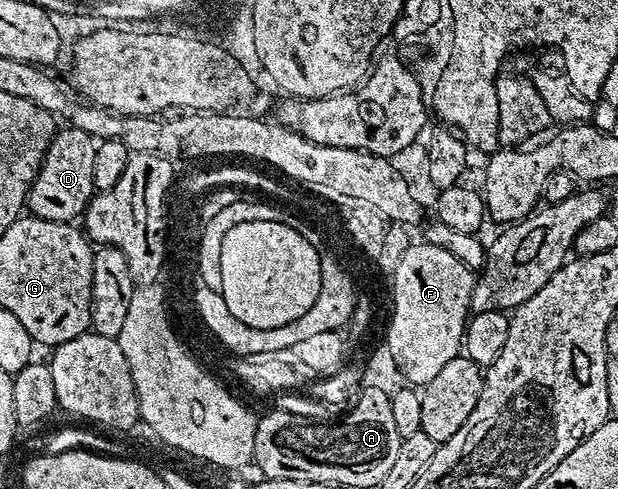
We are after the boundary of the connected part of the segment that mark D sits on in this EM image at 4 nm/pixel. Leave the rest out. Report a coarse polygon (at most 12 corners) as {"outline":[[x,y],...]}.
{"outline":[[55,132],[25,208],[49,221],[83,216],[98,146]]}

